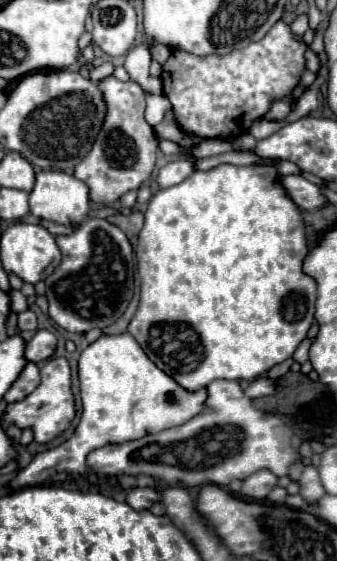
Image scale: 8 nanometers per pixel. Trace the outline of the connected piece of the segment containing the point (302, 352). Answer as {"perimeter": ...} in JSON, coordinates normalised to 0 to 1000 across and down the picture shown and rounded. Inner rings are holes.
{"perimeter":[[[935,599],[905,602],[905,606],[881,617],[881,624],[875,624],[875,631],[869,631],[869,642],[875,642],[875,645],[887,645],[887,649],[911,645],[911,642],[917,642],[917,620],[923,620],[923,613],[929,613],[929,610],[935,610]]]}

